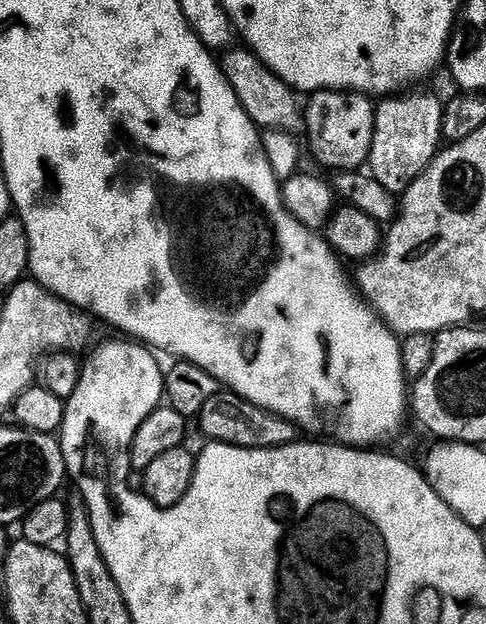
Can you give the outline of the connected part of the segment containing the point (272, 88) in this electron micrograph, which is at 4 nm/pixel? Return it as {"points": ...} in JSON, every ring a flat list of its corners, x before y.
{"points":[[233,50,226,51,220,57,219,63,231,90,235,90,235,98,239,98,243,110,251,117,258,129,277,129,290,134,297,134,297,131,300,133,305,126,305,117,302,105,300,103,297,105,298,93,294,92,288,84,284,84,254,52,248,50,242,52,242,56,236,56]]}

